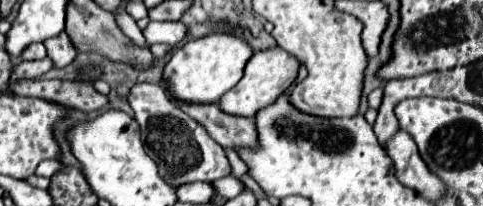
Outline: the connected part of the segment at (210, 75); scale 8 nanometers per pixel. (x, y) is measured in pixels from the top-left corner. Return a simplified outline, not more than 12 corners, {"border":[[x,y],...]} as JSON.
{"border":[[211,33],[175,49],[163,79],[187,103],[217,103],[253,49]]}

